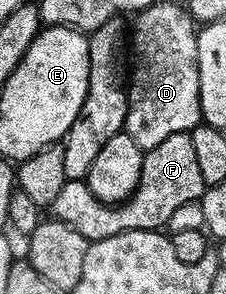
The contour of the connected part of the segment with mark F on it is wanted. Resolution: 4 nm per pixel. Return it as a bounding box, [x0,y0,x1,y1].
[48,133,207,242]

